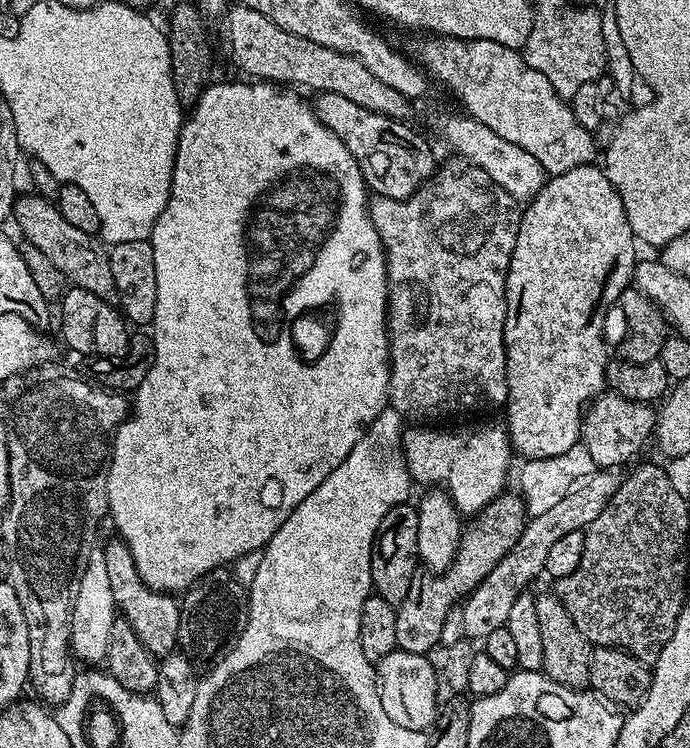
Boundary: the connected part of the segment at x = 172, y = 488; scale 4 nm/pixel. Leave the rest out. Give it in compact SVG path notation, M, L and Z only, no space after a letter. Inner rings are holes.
M276 82L244 83L248 84L209 83L208 87L204 89L204 93L200 95L198 103L191 105L189 112L192 113L189 116L187 113L180 129L180 141L176 147L176 161L172 171L170 198L162 210L162 214L156 220L155 226L152 227L150 237L154 250L154 274L158 282L158 298L150 321L151 327L156 327L156 332L154 331L156 357L152 363L152 369L148 371L148 380L144 380L144 388L140 388L140 404L130 404L132 417L129 420L121 419L115 425L116 437L112 440L112 448L110 447L110 459L107 466L108 481L106 482L108 516L110 521L112 520L113 526L120 531L117 532L119 539L123 540L130 550L130 554L134 558L134 566L138 570L142 582L146 582L146 586L150 586L155 592L183 593L195 584L191 576L196 576L197 570L202 570L203 567L212 568L215 560L226 558L229 554L239 554L239 552L250 554L250 549L255 544L260 544L262 538L267 538L271 528L280 528L280 524L286 522L286 518L290 518L290 514L296 507L336 469L336 465L342 462L342 458L346 458L346 454L350 454L350 450L354 450L356 443L365 435L364 424L370 423L388 404L388 265L384 245L380 243L380 234L370 215L370 197L368 198L368 192L364 189L366 177L360 171L354 154L350 154L350 150L346 150L344 143L329 128L325 128L324 123L316 115L313 105L309 101L307 104L299 96L299 94L301 95L299 91L288 86L281 86ZM303 168L309 177L299 176L296 173L302 171ZM311 179L316 183L316 192L312 189Z

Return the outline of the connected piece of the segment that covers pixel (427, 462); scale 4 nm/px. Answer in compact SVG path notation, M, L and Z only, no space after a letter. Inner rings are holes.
M412 426L408 437L404 440L404 448L408 451L406 455L406 467L408 475L413 477L417 485L424 486L439 485L443 491L452 497L457 509L472 508L479 510L485 508L493 497L505 491L504 468L512 464L514 449L508 442L503 427L500 428L476 428L473 432L435 432L432 426Z

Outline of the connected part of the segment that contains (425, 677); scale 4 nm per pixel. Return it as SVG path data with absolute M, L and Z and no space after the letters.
M394 651L386 654L376 665L376 689L382 698L382 710L390 722L406 726L406 730L424 732L431 729L438 719L438 700L436 688L438 677L435 663L427 655Z

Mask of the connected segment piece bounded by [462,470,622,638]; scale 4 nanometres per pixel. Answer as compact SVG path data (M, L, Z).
M597 470L589 476L578 478L574 486L570 486L568 493L558 502L554 502L550 510L546 510L546 514L538 514L527 521L518 542L487 569L484 580L463 601L462 627L465 637L484 638L492 630L507 625L510 606L514 606L521 594L529 591L528 583L544 572L546 554L550 554L550 546L554 546L554 542L558 542L562 534L587 528L590 522L594 522L594 518L598 518L598 514L602 514L612 495L620 489L622 476L618 473L616 470Z

